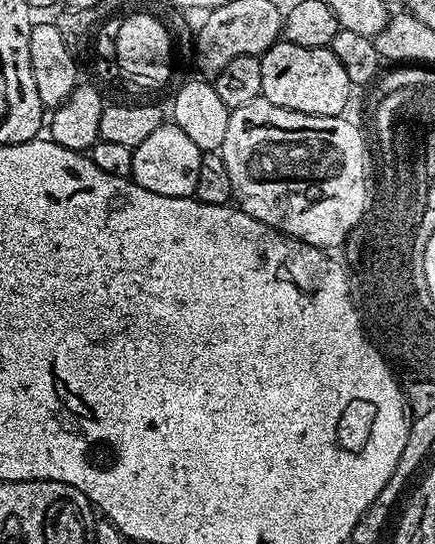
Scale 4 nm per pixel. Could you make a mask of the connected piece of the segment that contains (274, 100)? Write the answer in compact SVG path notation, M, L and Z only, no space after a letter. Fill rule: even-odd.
M284 40L274 42L270 50L260 55L263 72L263 88L261 97L271 104L279 104L279 108L287 108L295 112L303 112L311 116L338 117L342 110L350 107L351 83L347 80L347 72L343 72L343 64L333 55L332 49L303 48L299 44L291 44Z

